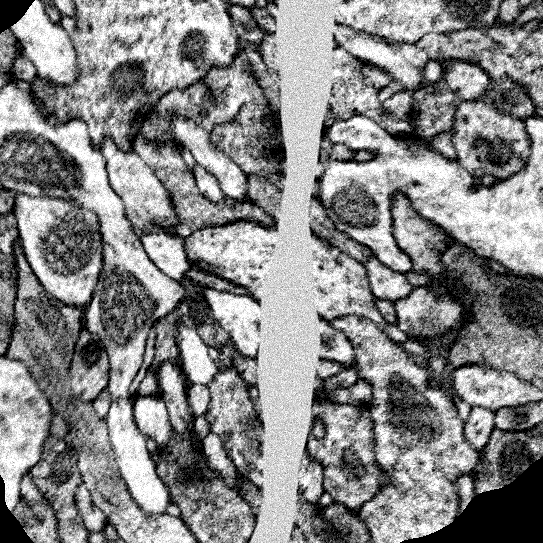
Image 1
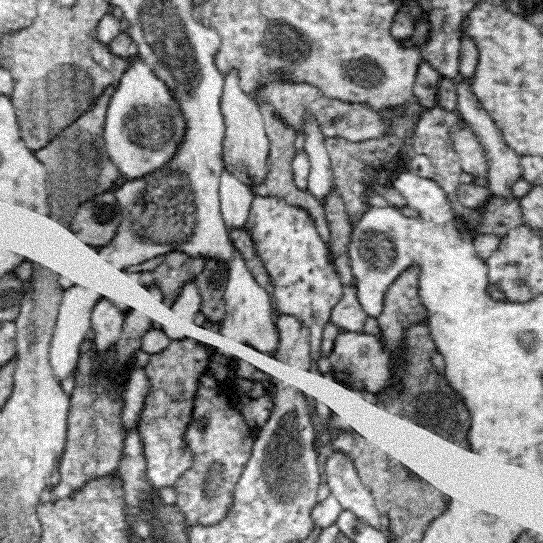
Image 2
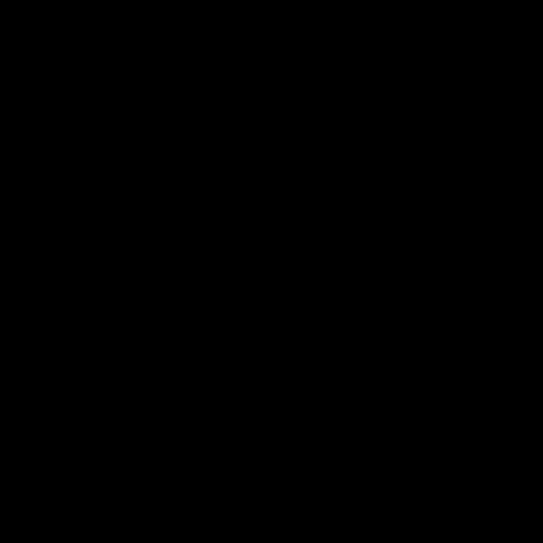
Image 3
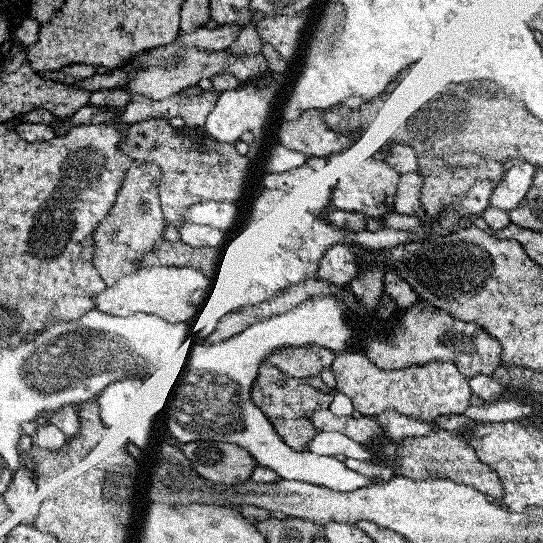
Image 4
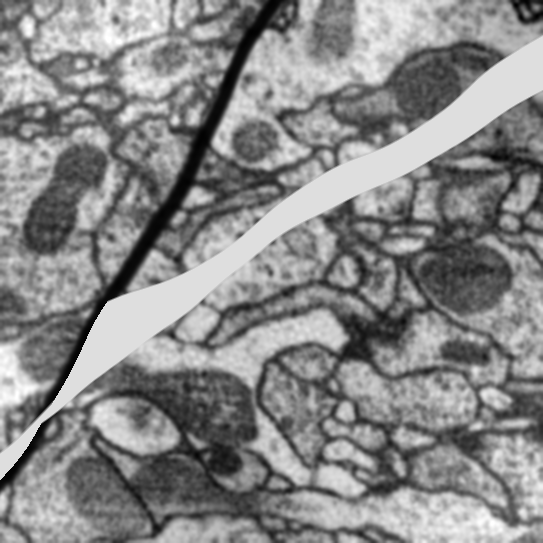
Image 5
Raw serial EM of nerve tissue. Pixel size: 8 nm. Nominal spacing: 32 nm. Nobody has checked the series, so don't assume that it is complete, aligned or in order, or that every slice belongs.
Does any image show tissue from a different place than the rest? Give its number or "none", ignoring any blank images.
none

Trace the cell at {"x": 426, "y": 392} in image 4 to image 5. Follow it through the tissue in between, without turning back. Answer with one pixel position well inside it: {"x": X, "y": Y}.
{"x": 438, "y": 402}

